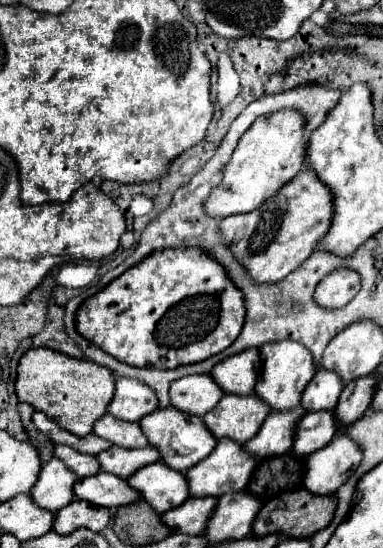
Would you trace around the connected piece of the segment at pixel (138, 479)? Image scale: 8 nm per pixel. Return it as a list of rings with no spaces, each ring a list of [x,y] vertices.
[[[160,461],[138,469],[126,481],[140,495],[140,499],[160,515],[182,505],[188,499],[184,473],[174,473]]]

